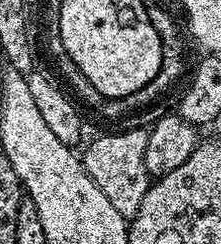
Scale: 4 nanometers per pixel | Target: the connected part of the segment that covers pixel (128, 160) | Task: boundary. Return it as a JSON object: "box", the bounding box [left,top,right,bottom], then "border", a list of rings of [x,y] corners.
{"box":[83,127,151,218],"border":[[[143,127],[129,128],[126,132],[113,132],[110,136],[101,136],[98,140],[93,140],[89,144],[89,149],[83,152],[83,163],[87,174],[95,182],[95,186],[99,186],[99,190],[103,190],[103,194],[109,196],[109,200],[115,206],[115,210],[119,210],[119,214],[123,214],[126,218],[132,218],[139,210],[139,202],[143,202],[143,194],[147,194],[151,183],[151,177],[145,168],[145,151],[147,150],[148,131]]]}

